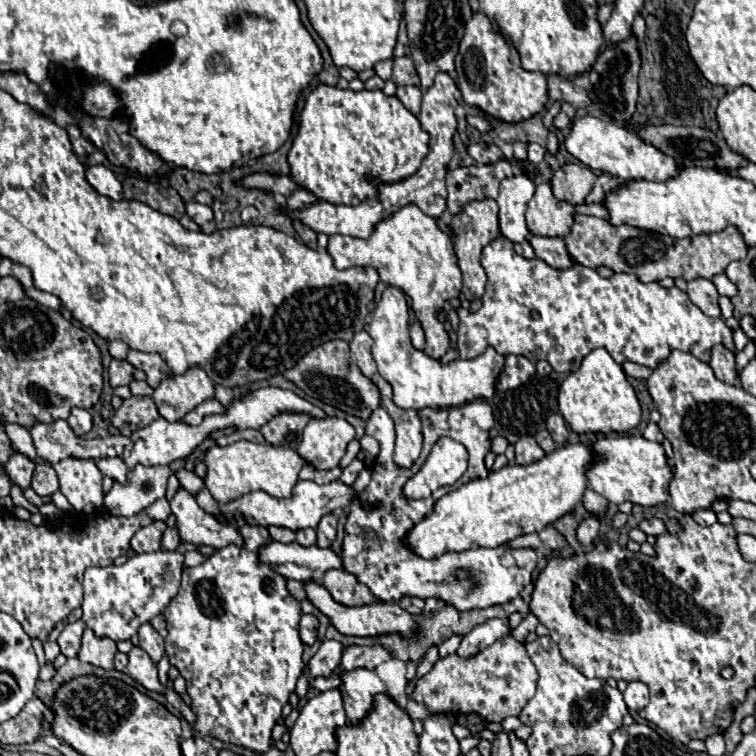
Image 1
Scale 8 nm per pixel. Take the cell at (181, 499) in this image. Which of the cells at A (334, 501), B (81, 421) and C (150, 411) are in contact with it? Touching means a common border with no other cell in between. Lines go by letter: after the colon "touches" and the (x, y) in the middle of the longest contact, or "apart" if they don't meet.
A: touches (202, 508)
B: apart
C: apart

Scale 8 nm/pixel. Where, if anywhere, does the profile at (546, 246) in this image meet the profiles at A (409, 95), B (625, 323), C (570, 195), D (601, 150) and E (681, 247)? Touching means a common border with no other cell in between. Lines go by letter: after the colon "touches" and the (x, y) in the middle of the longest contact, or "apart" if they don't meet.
A: apart
B: touches (553, 266)
C: apart
D: apart
E: touches (569, 252)

